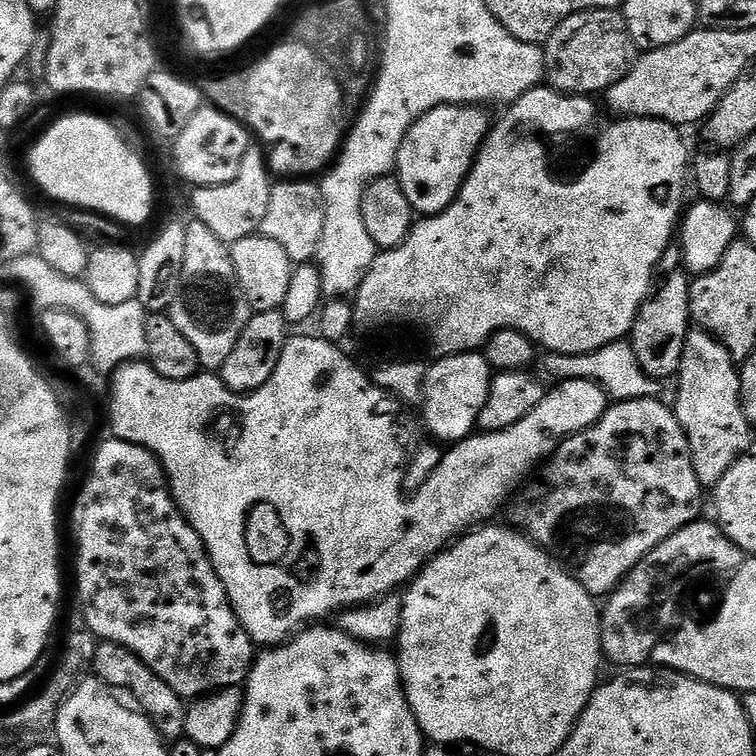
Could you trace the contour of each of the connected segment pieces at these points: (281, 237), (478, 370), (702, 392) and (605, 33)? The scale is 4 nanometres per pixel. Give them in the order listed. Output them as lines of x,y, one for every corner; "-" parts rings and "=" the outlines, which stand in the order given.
288,178
272,185
270,202
264,211
264,217
258,229
259,235
270,238
286,250
293,265
304,266
315,261
316,251
322,242
322,222
324,221
324,203
319,187
304,178
=
480,350
440,356
437,361
437,364
427,365
418,407
424,411
424,424
429,434
436,440
451,441
452,428
472,430
477,427
478,413
486,406
490,394
494,369
=
699,330
689,331
675,384
674,411
688,439
694,474
698,474
701,486
714,486
754,442
753,425
748,423
740,401
737,361
715,336
=
595,8
566,18
542,47
547,87
565,96
591,97
596,94
592,92
607,92
611,84
626,78
638,55
634,38
626,30
623,11
614,8

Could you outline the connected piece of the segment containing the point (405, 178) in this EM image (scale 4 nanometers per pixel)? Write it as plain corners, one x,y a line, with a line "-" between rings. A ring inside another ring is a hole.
443,104
430,110
402,138
395,175
410,202
413,213
421,217
437,216
453,202
472,170
472,161
490,131
490,119
483,107

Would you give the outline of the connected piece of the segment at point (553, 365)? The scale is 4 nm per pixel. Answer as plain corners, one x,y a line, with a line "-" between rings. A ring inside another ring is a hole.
627,339
616,340
613,344
602,346
590,354
558,354
549,352
543,357
544,368
553,376
553,381
593,380
613,401
637,400
647,396
656,398
661,395
661,385
651,380
642,370
638,358
634,354
631,343

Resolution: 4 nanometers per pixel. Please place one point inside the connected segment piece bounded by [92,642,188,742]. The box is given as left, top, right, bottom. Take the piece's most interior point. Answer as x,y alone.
115,667

